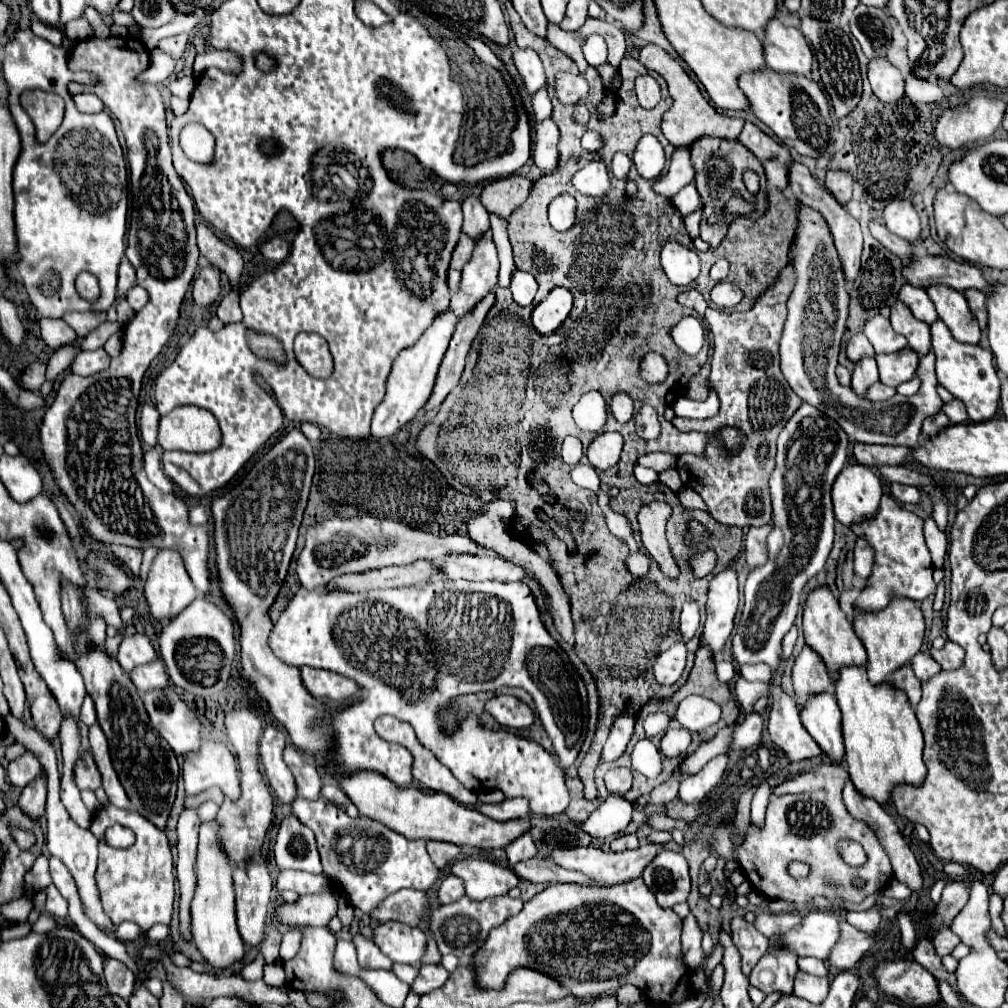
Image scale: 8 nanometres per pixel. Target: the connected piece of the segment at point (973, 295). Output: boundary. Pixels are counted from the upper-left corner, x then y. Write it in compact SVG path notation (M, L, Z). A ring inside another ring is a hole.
M966 289L964 291L968 303L970 303L970 309L974 313L974 317L978 319L978 325L980 329L984 331L986 329L986 295L978 289Z

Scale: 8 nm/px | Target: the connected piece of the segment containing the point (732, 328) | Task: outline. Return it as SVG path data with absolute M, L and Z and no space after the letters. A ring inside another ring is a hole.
M792 261L782 269L776 283L768 287L750 311L726 313L706 309L706 323L714 335L714 355L710 385L718 393L720 413L712 419L682 419L674 417L672 425L680 431L702 431L714 435L720 427L738 427L746 433L740 453L730 455L718 441L710 441L704 457L684 453L678 457L678 473L684 487L696 491L708 505L710 515L722 525L754 527L772 521L772 501L768 493L768 479L774 471L776 439L788 419L802 405L802 399L786 385L780 371L780 337L786 321L786 301L794 289Z

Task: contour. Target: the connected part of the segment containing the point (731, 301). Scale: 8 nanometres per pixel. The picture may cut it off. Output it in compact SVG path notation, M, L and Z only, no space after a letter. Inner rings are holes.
M720 281L720 283L714 285L710 297L712 297L712 303L716 303L718 307L730 309L730 307L734 307L734 305L738 305L742 301L742 291L732 283Z

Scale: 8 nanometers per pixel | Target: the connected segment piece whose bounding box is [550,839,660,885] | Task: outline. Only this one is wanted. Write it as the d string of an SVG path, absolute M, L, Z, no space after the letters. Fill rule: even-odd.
M642 839L638 849L630 849L630 851L622 851L622 853L602 851L596 847L578 847L578 845L576 847L554 847L554 851L550 853L550 859L564 869L576 869L576 871L586 873L598 885L616 885L616 883L640 877L642 871L646 869L646 865L658 855L658 849L660 847L656 843L650 843L648 839Z

